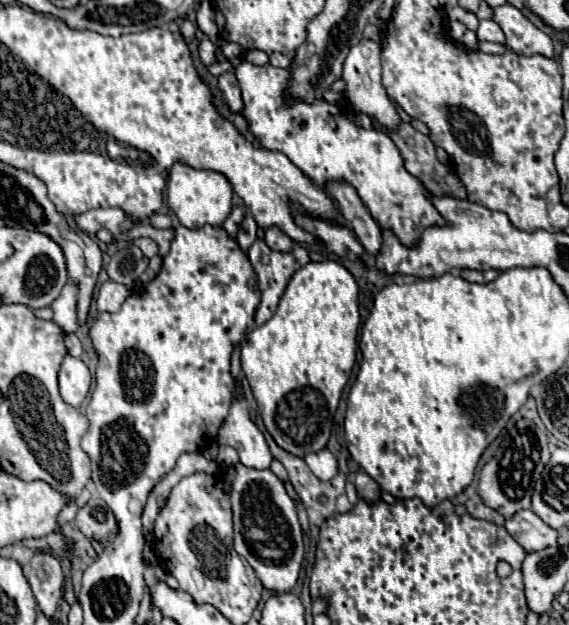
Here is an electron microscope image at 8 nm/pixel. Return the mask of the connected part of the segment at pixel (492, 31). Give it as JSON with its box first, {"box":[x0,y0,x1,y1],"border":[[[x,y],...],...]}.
{"box":[476,21,504,43],"border":[[[480,21],[476,35],[478,35],[478,41],[504,43],[504,33],[502,33],[502,29],[496,27],[496,21]]]}

